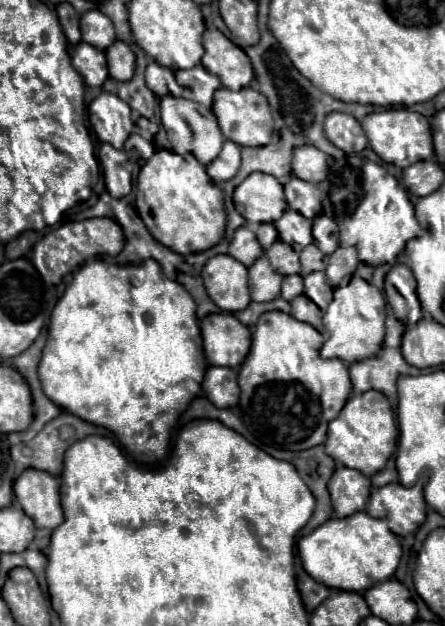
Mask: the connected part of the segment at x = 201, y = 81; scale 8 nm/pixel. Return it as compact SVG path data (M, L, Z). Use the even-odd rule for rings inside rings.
M194 66L190 70L176 70L176 80L182 88L192 92L192 100L196 104L200 104L202 108L210 108L212 106L212 96L214 92L222 86L220 78L210 74L204 66Z

